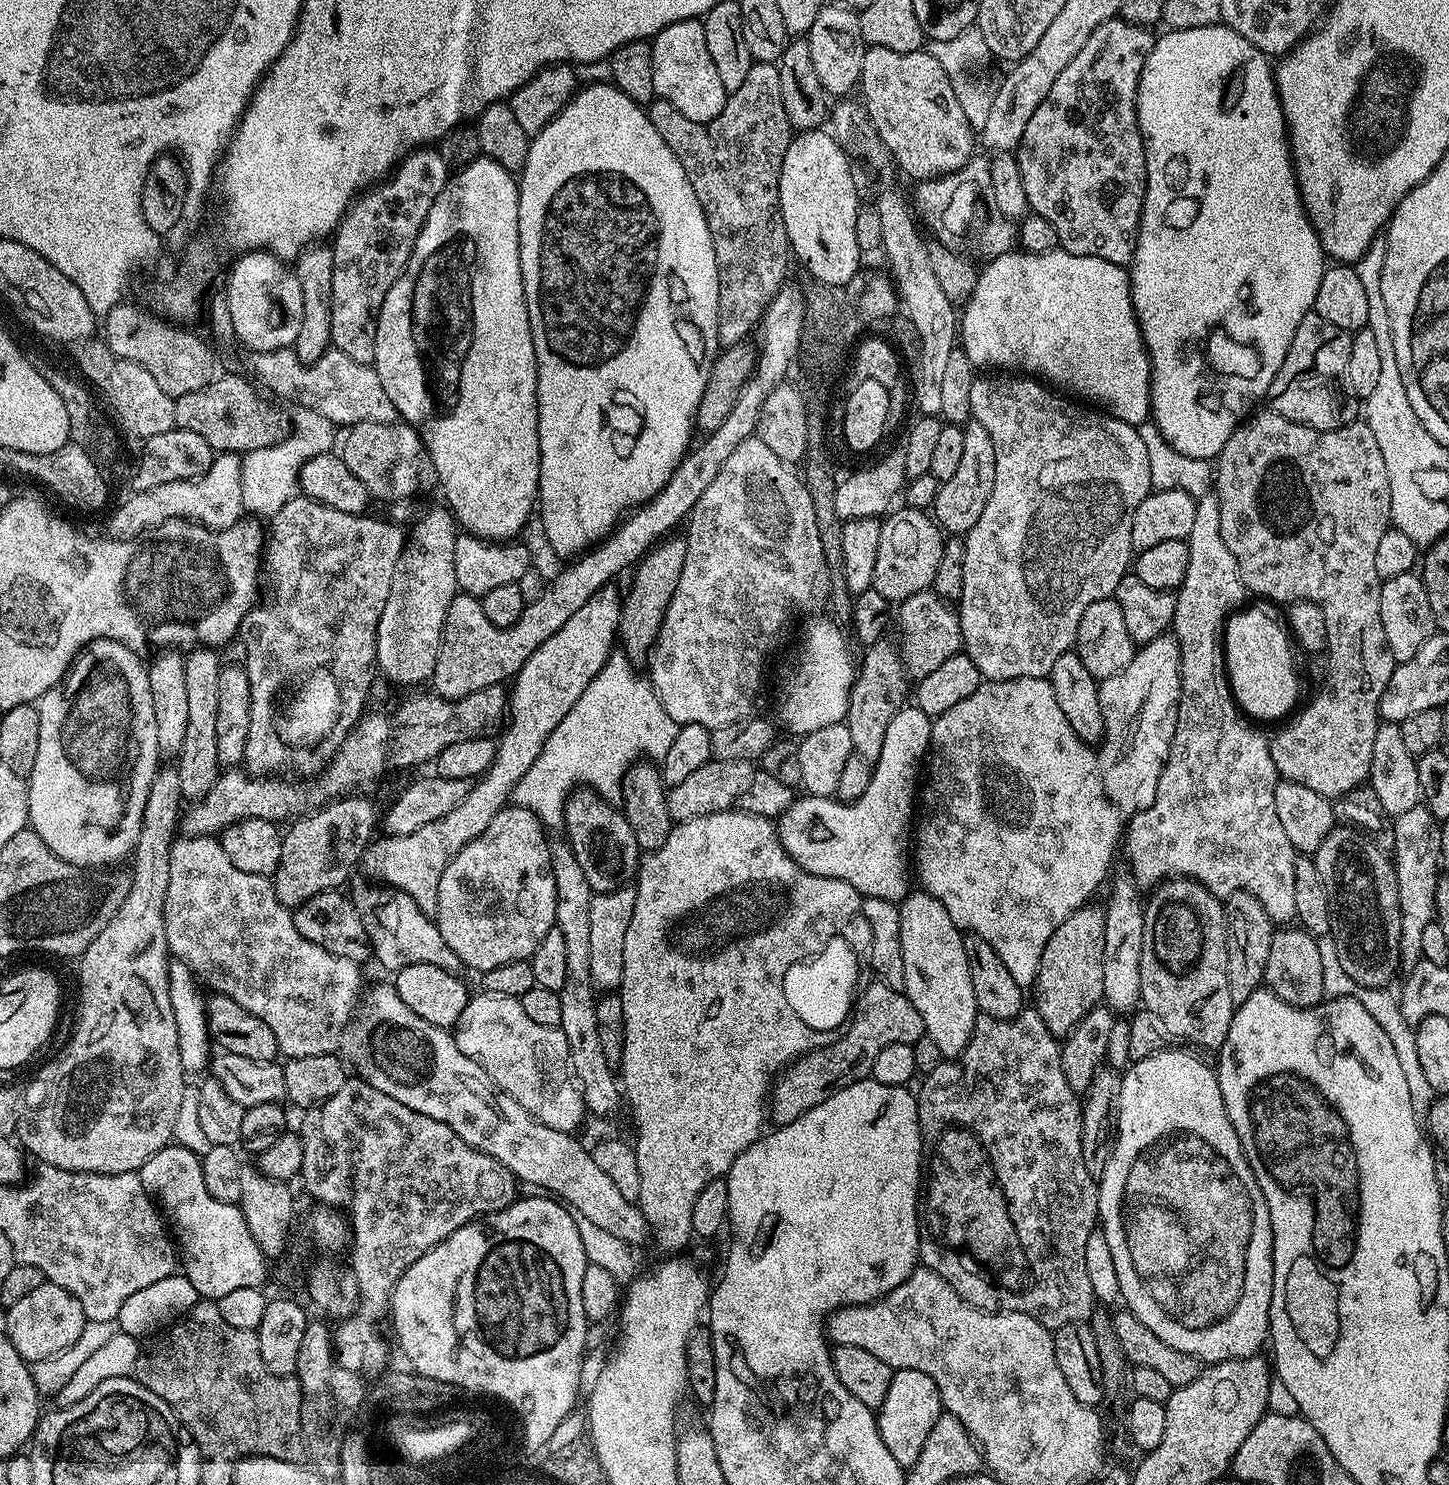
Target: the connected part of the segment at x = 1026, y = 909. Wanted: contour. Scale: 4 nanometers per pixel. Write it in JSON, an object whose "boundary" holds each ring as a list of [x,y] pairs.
{"boundary":[[[1165,634],[1165,635],[1163,635],[1163,636],[1159,636],[1159,637],[1158,637],[1158,638],[1154,638],[1154,639],[1153,639],[1153,640],[1151,640],[1151,642],[1149,642],[1149,643],[1148,643],[1148,644],[1142,644],[1142,645],[1139,645],[1139,647],[1137,647],[1137,650],[1136,650],[1136,653],[1135,653],[1135,654],[1134,654],[1134,658],[1130,658],[1130,666],[1122,666],[1122,670],[1118,670],[1118,674],[1110,674],[1110,678],[1106,678],[1106,679],[1105,679],[1105,680],[1102,680],[1102,681],[1099,681],[1099,685],[1100,685],[1100,705],[1101,705],[1101,706],[1102,706],[1102,718],[1103,718],[1103,719],[1104,719],[1104,739],[1103,739],[1103,741],[1102,741],[1102,743],[1101,743],[1101,744],[1100,744],[1100,745],[1099,745],[1099,748],[1098,748],[1098,751],[1100,751],[1100,753],[1096,753],[1096,751],[1097,751],[1097,749],[1096,749],[1096,748],[1095,748],[1095,747],[1093,747],[1093,745],[1091,745],[1091,744],[1083,744],[1083,742],[1081,742],[1081,741],[1080,741],[1080,739],[1079,739],[1079,738],[1078,738],[1078,734],[1074,734],[1074,726],[1070,726],[1070,722],[1066,722],[1066,714],[1062,714],[1062,710],[1061,710],[1061,709],[1060,709],[1060,708],[1059,708],[1059,707],[1058,707],[1058,698],[1054,698],[1054,690],[1053,690],[1053,689],[1052,689],[1052,687],[1051,687],[1051,686],[1050,686],[1050,682],[1049,682],[1049,681],[1048,681],[1048,680],[1047,680],[1047,678],[1014,678],[1014,679],[1013,679],[1013,680],[990,680],[990,681],[987,681],[987,682],[982,682],[982,683],[980,683],[980,685],[979,685],[979,686],[978,686],[978,690],[974,690],[974,694],[970,694],[970,698],[965,698],[965,699],[964,699],[964,700],[963,700],[963,701],[962,701],[962,702],[958,702],[958,706],[950,706],[950,710],[946,710],[946,711],[945,711],[945,712],[943,712],[943,713],[942,713],[942,715],[940,715],[940,716],[938,716],[938,717],[935,717],[935,719],[933,719],[933,722],[932,722],[932,743],[931,743],[931,745],[930,745],[930,759],[929,759],[929,760],[928,760],[928,761],[927,761],[927,764],[926,764],[926,776],[927,776],[927,772],[928,772],[928,785],[926,785],[926,786],[925,786],[925,788],[924,788],[924,785],[923,785],[923,788],[922,788],[922,804],[925,804],[925,806],[926,806],[926,807],[928,807],[928,809],[926,809],[926,810],[925,810],[925,812],[924,812],[924,813],[922,813],[922,814],[921,814],[921,816],[920,816],[920,813],[919,813],[919,816],[918,816],[918,823],[917,823],[917,824],[916,824],[916,825],[915,825],[915,828],[914,828],[914,872],[915,872],[915,875],[916,875],[916,872],[917,872],[917,874],[918,874],[918,875],[920,875],[920,880],[921,880],[921,882],[922,882],[922,883],[924,883],[924,884],[921,884],[921,885],[922,885],[922,888],[923,888],[923,891],[925,891],[925,892],[928,892],[928,893],[930,893],[930,895],[931,895],[931,896],[933,896],[933,897],[934,897],[934,898],[938,898],[938,902],[942,902],[942,906],[946,906],[946,910],[947,910],[947,911],[948,911],[948,913],[949,913],[949,914],[950,914],[950,918],[951,918],[951,919],[952,919],[952,921],[954,921],[954,923],[955,923],[955,924],[956,924],[956,927],[957,927],[957,928],[959,928],[959,929],[961,929],[961,930],[963,930],[963,931],[964,931],[964,932],[965,932],[965,933],[968,933],[968,934],[971,934],[971,935],[974,935],[974,936],[977,936],[977,937],[978,937],[978,938],[986,938],[986,942],[990,942],[990,946],[994,946],[994,950],[995,950],[995,952],[997,952],[997,953],[998,953],[998,958],[1002,958],[1002,962],[1006,962],[1006,970],[1010,970],[1010,975],[1012,975],[1012,977],[1013,977],[1013,978],[1014,978],[1014,982],[1018,982],[1018,983],[1019,983],[1019,984],[1020,984],[1020,985],[1021,985],[1021,986],[1031,986],[1031,985],[1033,985],[1033,984],[1035,984],[1035,982],[1036,982],[1036,971],[1037,971],[1037,970],[1038,970],[1038,966],[1039,966],[1039,965],[1040,965],[1040,963],[1041,963],[1041,962],[1042,962],[1042,950],[1046,950],[1046,942],[1050,942],[1050,934],[1054,934],[1054,930],[1058,930],[1058,926],[1062,926],[1062,922],[1066,922],[1066,918],[1070,918],[1070,914],[1074,914],[1074,910],[1078,910],[1078,909],[1079,909],[1079,908],[1081,908],[1081,906],[1083,906],[1083,905],[1084,905],[1084,904],[1087,904],[1087,903],[1089,903],[1089,901],[1091,901],[1091,900],[1092,900],[1092,899],[1093,899],[1093,897],[1095,897],[1095,896],[1092,896],[1092,895],[1094,895],[1094,894],[1095,894],[1095,892],[1096,892],[1096,891],[1098,891],[1098,890],[1099,890],[1099,888],[1100,888],[1100,883],[1102,883],[1102,882],[1103,882],[1103,880],[1104,880],[1104,879],[1105,879],[1105,880],[1104,880],[1104,883],[1105,883],[1105,881],[1107,881],[1107,880],[1108,880],[1108,879],[1109,879],[1109,876],[1110,876],[1110,873],[1111,873],[1111,872],[1112,872],[1112,871],[1113,871],[1113,869],[1112,869],[1112,870],[1111,870],[1111,868],[1112,868],[1112,859],[1114,859],[1114,858],[1115,858],[1115,856],[1116,856],[1116,848],[1117,848],[1117,852],[1118,852],[1118,849],[1119,849],[1119,848],[1120,848],[1120,847],[1121,847],[1121,844],[1122,844],[1122,837],[1123,837],[1123,836],[1124,836],[1124,835],[1125,835],[1125,832],[1126,832],[1126,825],[1127,825],[1127,823],[1128,823],[1128,821],[1129,821],[1129,820],[1131,820],[1131,819],[1132,819],[1132,817],[1133,817],[1133,816],[1135,816],[1135,815],[1136,815],[1136,813],[1137,813],[1137,812],[1140,812],[1140,811],[1141,811],[1141,810],[1143,810],[1143,808],[1151,808],[1151,806],[1152,806],[1152,803],[1153,803],[1153,802],[1154,802],[1154,798],[1155,798],[1155,797],[1156,797],[1156,787],[1157,787],[1157,786],[1158,786],[1158,778],[1159,778],[1159,777],[1160,777],[1160,775],[1161,775],[1161,774],[1162,774],[1162,770],[1163,770],[1163,769],[1164,769],[1164,762],[1165,762],[1165,760],[1167,760],[1167,758],[1168,758],[1168,746],[1169,746],[1169,741],[1168,741],[1168,740],[1167,740],[1167,739],[1166,739],[1166,732],[1165,732],[1165,736],[1164,736],[1164,719],[1166,719],[1166,718],[1167,718],[1167,716],[1168,716],[1168,711],[1170,711],[1170,710],[1171,710],[1171,708],[1172,708],[1172,711],[1173,711],[1173,709],[1175,709],[1175,708],[1176,708],[1176,707],[1177,707],[1177,705],[1179,705],[1179,703],[1180,703],[1180,643],[1178,643],[1178,642],[1177,642],[1177,641],[1176,641],[1176,638],[1175,638],[1175,636],[1173,636],[1173,635],[1171,635],[1171,634]]]}

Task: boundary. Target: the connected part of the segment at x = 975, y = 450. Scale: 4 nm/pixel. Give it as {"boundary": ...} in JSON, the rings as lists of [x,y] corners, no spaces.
{"boundary":[[[969,419],[963,425],[962,458],[958,470],[953,476],[941,483],[936,501],[932,503],[931,511],[941,529],[948,534],[966,534],[978,522],[986,501],[990,498],[990,490],[994,490],[994,442],[990,442],[990,430],[978,421]]]}

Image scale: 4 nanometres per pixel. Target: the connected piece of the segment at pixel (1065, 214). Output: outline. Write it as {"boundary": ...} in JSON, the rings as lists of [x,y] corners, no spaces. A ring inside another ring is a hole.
{"boundary":[[[1123,18],[1102,22],[1102,26],[1086,38],[1086,46],[1074,54],[1070,66],[1054,78],[1050,94],[1046,94],[1042,106],[1034,110],[1020,147],[1014,152],[1029,209],[1054,226],[1060,248],[1075,256],[1102,258],[1125,266],[1132,262],[1146,198],[1146,154],[1136,117],[1136,87],[1144,68],[1144,57],[1152,51],[1154,43],[1153,33],[1148,32],[1151,31],[1145,25],[1131,24]]]}

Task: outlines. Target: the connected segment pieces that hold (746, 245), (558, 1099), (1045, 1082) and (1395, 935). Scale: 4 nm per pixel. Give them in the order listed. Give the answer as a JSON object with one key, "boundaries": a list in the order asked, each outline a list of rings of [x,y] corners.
{"boundaries":[[[[755,61],[742,86],[729,93],[726,106],[708,123],[690,122],[659,98],[646,111],[654,130],[674,150],[710,226],[718,266],[718,338],[721,349],[738,346],[753,335],[766,306],[785,283],[790,261],[788,235],[780,213],[780,190],[768,190],[765,147],[774,138],[772,128],[787,125],[782,106],[779,67]]],[[[483,990],[477,993],[477,996],[475,993],[469,999],[466,1010],[462,1010],[460,1015],[460,1023],[454,1028],[456,1045],[462,1050],[462,1054],[466,1054],[466,1058],[474,1058],[474,1062],[478,1062],[478,1066],[482,1066],[486,1074],[490,1074],[493,1082],[503,1092],[510,1094],[510,1098],[514,1098],[514,1102],[518,1102],[522,1110],[538,1118],[538,1122],[553,1127],[554,1130],[575,1133],[576,1127],[583,1122],[584,1116],[586,1117],[586,1109],[584,1091],[581,1090],[580,1082],[571,1069],[570,1046],[566,1046],[564,1031],[534,1022],[526,1014],[526,1010],[522,1010],[517,997],[490,994]]],[[[1025,1007],[1013,1020],[980,1014],[974,1022],[970,1042],[961,1050],[959,1056],[944,1058],[936,1070],[931,1070],[920,1080],[920,1092],[915,1093],[920,1137],[924,1143],[922,1168],[926,1173],[926,1195],[919,1213],[919,1263],[931,1272],[937,1272],[973,1308],[997,1314],[1021,1312],[1050,1330],[1067,1324],[1091,1321],[1092,1313],[1098,1304],[1094,1289],[1090,1287],[1090,1277],[1086,1275],[1086,1238],[1090,1238],[1090,1234],[1097,1231],[1100,1214],[1098,1180],[1094,1173],[1086,1170],[1082,1158],[1082,1100],[1072,1089],[1070,1082],[1066,1082],[1060,1045],[1061,1041],[1050,1034],[1046,1022],[1042,1022],[1035,1007]]],[[[1334,826],[1330,834],[1318,846],[1314,853],[1318,866],[1318,874],[1322,874],[1322,886],[1326,886],[1326,894],[1332,907],[1331,937],[1338,946],[1338,959],[1346,974],[1360,984],[1361,989],[1388,988],[1396,976],[1396,968],[1400,962],[1400,935],[1402,934],[1402,918],[1398,906],[1398,886],[1396,885],[1396,869],[1393,861],[1363,832],[1351,826]]]]}

